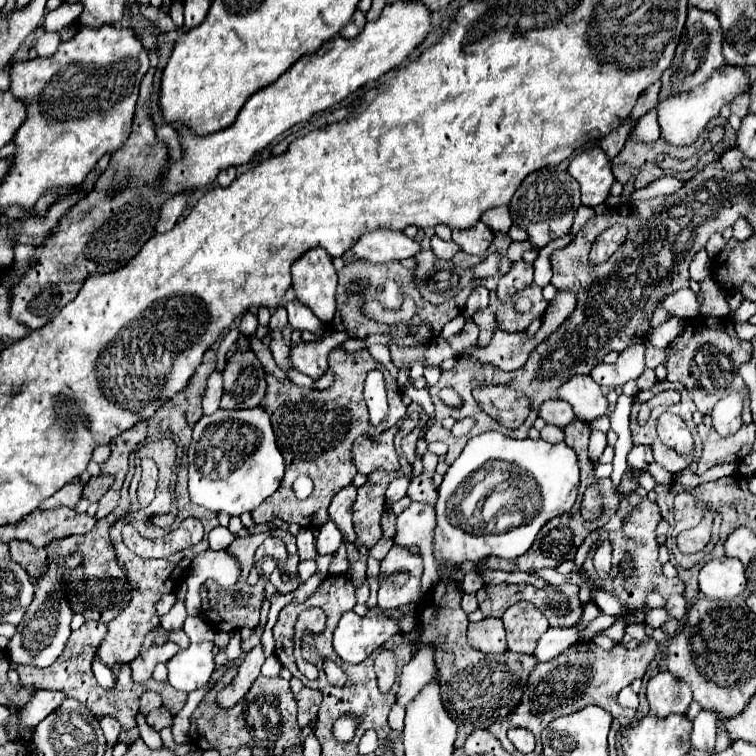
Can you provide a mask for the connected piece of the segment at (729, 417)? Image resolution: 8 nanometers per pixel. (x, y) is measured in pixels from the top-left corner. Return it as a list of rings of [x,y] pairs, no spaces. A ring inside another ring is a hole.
[[[727,395],[727,399],[721,399],[715,409],[711,411],[713,429],[725,439],[741,429],[741,407],[743,397],[741,395]]]

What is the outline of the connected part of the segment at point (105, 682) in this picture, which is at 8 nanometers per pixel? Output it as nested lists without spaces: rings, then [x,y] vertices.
[[[95,653],[95,657],[93,657],[93,673],[95,673],[95,679],[99,681],[101,687],[105,687],[105,689],[111,689],[111,687],[113,687],[115,675],[111,673],[109,667],[105,667],[105,665],[101,663],[101,659],[97,657],[97,653]]]

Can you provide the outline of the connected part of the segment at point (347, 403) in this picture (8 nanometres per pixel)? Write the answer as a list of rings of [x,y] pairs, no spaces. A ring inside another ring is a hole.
[[[335,347],[329,355],[331,355],[331,371],[335,375],[335,381],[325,391],[301,389],[291,381],[277,381],[273,375],[267,373],[267,395],[263,397],[261,407],[271,415],[277,447],[285,457],[287,469],[279,491],[275,491],[275,495],[271,495],[267,503],[261,503],[255,511],[251,511],[251,517],[257,525],[267,523],[275,517],[283,519],[285,523],[297,523],[305,529],[309,527],[317,529],[319,525],[323,525],[329,519],[327,507],[333,495],[343,487],[347,487],[357,473],[351,461],[353,441],[359,435],[377,437],[381,431],[393,427],[405,415],[405,405],[401,401],[401,387],[389,375],[389,371],[369,355],[367,349],[345,351],[343,347]],[[373,369],[379,369],[383,373],[385,387],[389,393],[389,413],[377,427],[371,425],[369,409],[363,401],[363,383],[367,373]],[[303,473],[313,479],[315,489],[305,501],[299,501],[295,495],[291,495],[293,493],[291,485]]]

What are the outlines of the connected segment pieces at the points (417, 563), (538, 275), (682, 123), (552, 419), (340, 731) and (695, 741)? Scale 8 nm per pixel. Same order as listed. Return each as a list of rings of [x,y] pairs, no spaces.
[[[391,547],[381,561],[381,587],[377,591],[377,605],[381,609],[403,607],[417,603],[421,597],[421,555],[411,555],[405,547]]]
[[[569,233],[562,238],[551,241],[546,247],[539,251],[537,261],[533,263],[533,267],[535,267],[535,283],[537,283],[539,287],[549,285],[549,281],[551,281],[550,254],[562,246],[568,245],[572,240],[573,237]]]
[[[723,65],[719,71],[713,73],[713,77],[695,87],[693,91],[689,93],[681,93],[681,95],[673,95],[673,97],[667,97],[663,103],[657,105],[659,109],[659,127],[661,127],[661,135],[681,147],[681,145],[691,145],[693,141],[697,141],[699,133],[705,129],[705,125],[719,115],[721,107],[723,105],[729,105],[737,95],[741,93],[747,93],[751,89],[751,83],[749,83],[749,73],[745,67],[735,67],[735,65]]]
[[[561,399],[541,403],[541,407],[539,407],[539,417],[541,417],[545,423],[557,425],[557,427],[561,427],[561,429],[563,429],[565,425],[569,425],[571,421],[575,421],[575,415],[573,415],[571,405],[565,403],[565,401],[561,401]]]
[[[345,713],[341,715],[335,723],[333,723],[333,737],[339,741],[339,743],[349,743],[359,727],[361,719],[357,715],[351,715],[351,713]]]
[[[701,709],[701,713],[693,719],[693,733],[691,733],[691,745],[701,751],[713,751],[715,747],[715,731],[717,731],[717,711]]]

